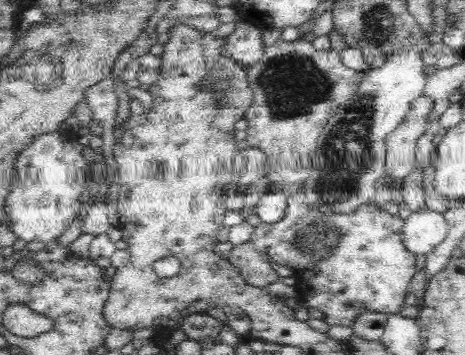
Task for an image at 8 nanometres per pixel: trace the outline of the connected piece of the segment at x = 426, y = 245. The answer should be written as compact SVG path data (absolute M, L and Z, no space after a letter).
M425 207L405 218L403 245L411 254L419 256L438 246L447 234L448 225L444 214Z

